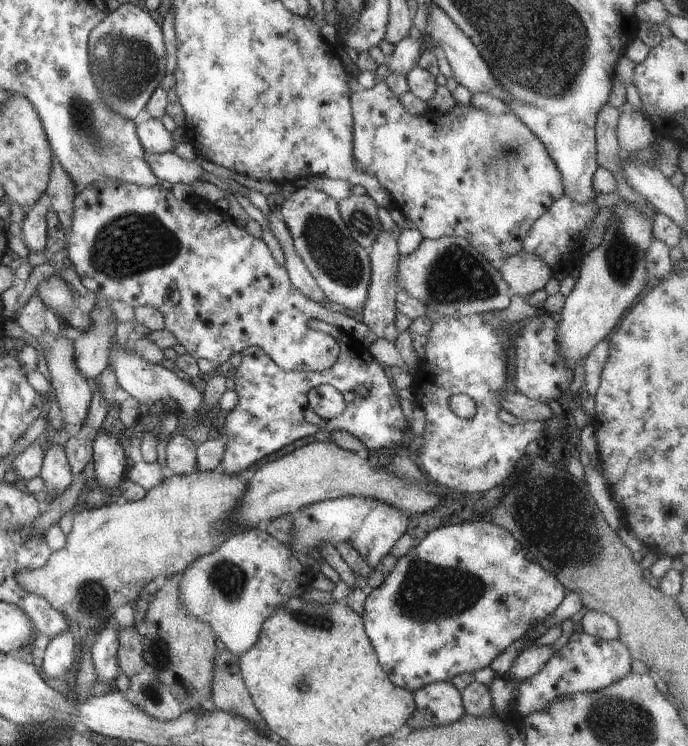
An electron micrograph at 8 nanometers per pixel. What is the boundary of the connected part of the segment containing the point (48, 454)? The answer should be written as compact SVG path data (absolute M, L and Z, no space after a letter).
M51 444L42 454L40 477L43 481L42 494L59 496L72 481L72 474L67 464L65 450L59 444Z

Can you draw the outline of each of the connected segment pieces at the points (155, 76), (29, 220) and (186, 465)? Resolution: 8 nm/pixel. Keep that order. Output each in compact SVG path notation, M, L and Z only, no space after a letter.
M129 2L107 12L88 34L87 52L93 84L109 112L133 120L165 76L165 45L161 27L149 13Z
M43 193L32 207L26 209L26 215L19 223L21 230L19 240L29 252L44 252L45 242L47 242L45 214L50 209L49 197Z
M173 435L167 440L165 462L174 475L185 476L196 471L196 445L183 435Z

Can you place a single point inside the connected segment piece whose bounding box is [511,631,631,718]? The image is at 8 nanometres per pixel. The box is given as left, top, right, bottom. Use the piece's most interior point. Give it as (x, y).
(585, 663)

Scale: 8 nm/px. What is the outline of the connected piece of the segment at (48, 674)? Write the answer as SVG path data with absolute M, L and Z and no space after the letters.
M68 630L54 634L47 646L40 653L42 666L40 676L45 680L63 679L71 664L73 664L73 634Z

